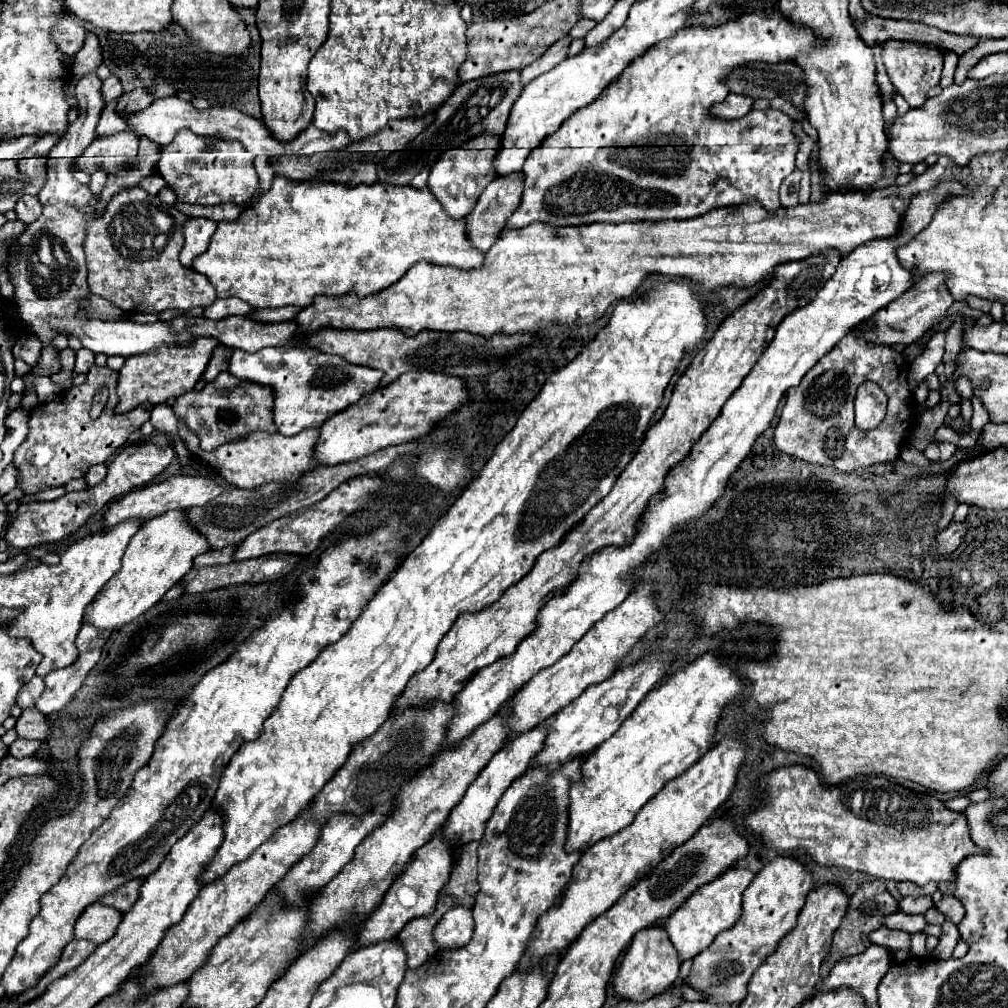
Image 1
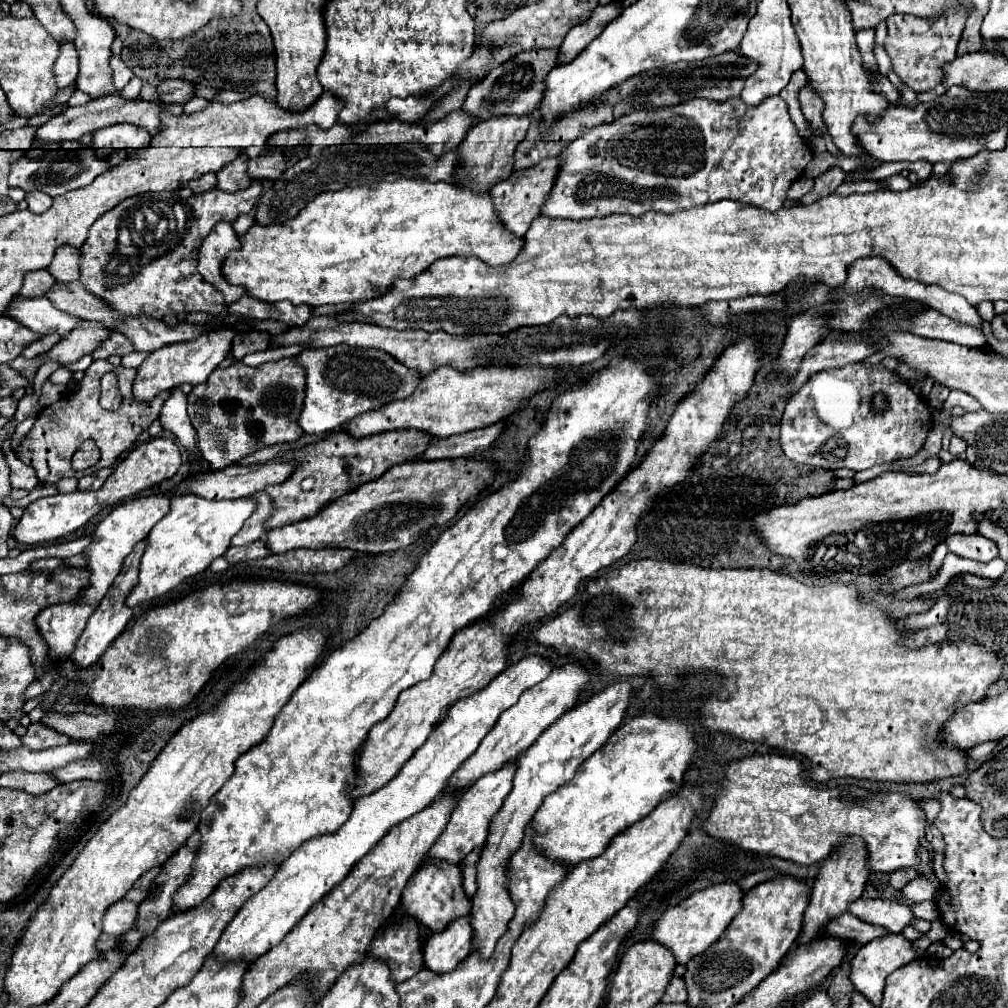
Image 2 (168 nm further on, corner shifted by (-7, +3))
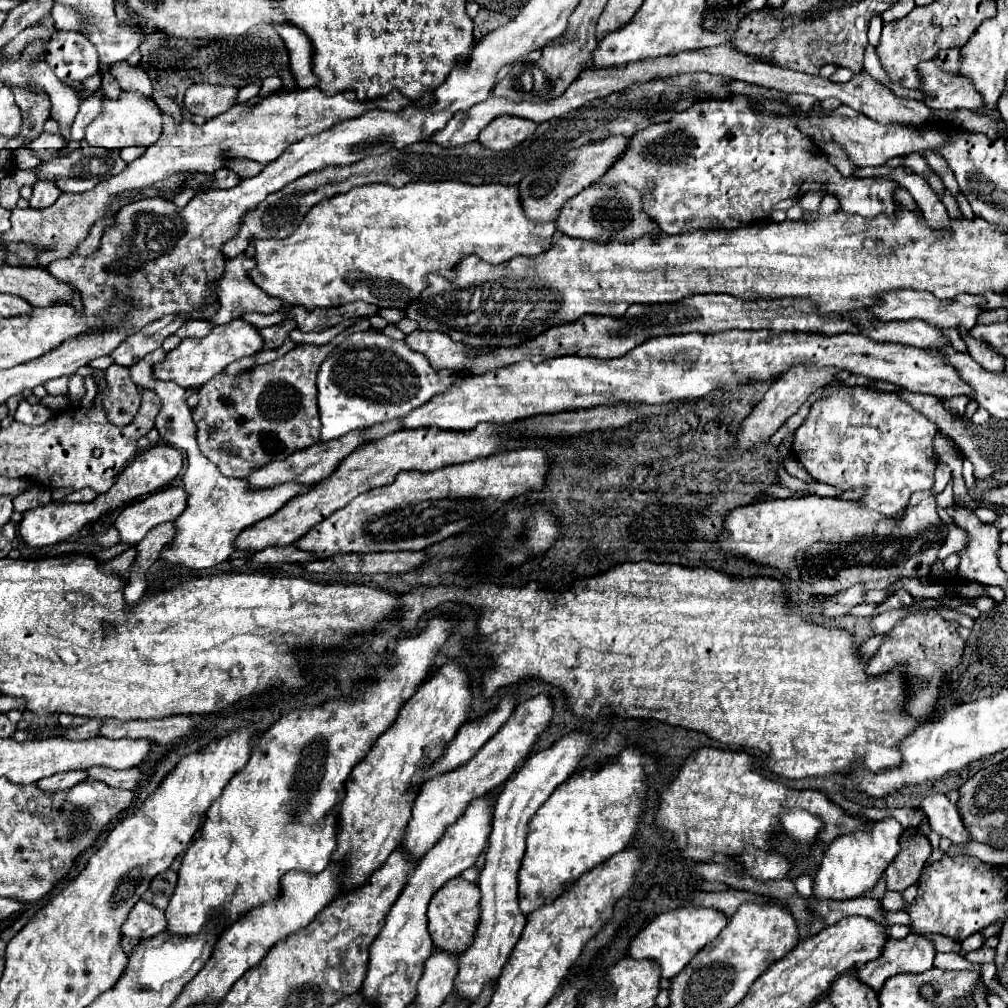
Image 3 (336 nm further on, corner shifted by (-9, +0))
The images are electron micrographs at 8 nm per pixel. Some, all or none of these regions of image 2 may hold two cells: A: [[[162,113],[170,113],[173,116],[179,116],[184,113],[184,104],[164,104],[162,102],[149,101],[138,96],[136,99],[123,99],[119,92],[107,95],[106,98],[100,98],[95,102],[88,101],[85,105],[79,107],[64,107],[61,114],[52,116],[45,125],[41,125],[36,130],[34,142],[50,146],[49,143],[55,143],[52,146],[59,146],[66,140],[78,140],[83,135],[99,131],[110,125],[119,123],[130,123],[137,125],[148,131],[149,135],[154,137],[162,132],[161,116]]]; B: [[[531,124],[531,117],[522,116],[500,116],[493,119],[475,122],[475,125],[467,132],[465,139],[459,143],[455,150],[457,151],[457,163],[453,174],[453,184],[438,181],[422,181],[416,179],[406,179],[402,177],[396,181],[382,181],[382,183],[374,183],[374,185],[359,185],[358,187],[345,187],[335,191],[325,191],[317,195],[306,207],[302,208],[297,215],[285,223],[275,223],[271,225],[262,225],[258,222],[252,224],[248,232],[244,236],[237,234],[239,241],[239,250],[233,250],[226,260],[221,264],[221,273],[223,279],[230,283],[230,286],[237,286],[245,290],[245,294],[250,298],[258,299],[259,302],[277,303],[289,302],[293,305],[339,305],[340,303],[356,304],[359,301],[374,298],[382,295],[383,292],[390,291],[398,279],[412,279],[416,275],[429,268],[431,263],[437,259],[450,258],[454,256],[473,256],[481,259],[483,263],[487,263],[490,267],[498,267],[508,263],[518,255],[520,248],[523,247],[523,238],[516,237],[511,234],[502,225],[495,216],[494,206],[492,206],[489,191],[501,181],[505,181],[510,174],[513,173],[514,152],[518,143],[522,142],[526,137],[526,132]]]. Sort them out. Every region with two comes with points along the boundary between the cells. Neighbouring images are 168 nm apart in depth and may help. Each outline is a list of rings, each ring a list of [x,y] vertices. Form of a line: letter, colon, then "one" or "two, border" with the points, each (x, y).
A: one
B: two, border (453, 184), (457, 187), (471, 190), (475, 194), (488, 193)

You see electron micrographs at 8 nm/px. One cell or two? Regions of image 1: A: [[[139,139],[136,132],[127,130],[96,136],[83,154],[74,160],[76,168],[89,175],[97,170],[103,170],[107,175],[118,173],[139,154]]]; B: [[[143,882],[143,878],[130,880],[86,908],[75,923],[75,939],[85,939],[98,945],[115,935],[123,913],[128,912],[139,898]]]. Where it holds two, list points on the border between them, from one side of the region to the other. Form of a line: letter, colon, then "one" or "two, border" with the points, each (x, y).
A: one
B: two, border (99, 901), (115, 907), (122, 913)

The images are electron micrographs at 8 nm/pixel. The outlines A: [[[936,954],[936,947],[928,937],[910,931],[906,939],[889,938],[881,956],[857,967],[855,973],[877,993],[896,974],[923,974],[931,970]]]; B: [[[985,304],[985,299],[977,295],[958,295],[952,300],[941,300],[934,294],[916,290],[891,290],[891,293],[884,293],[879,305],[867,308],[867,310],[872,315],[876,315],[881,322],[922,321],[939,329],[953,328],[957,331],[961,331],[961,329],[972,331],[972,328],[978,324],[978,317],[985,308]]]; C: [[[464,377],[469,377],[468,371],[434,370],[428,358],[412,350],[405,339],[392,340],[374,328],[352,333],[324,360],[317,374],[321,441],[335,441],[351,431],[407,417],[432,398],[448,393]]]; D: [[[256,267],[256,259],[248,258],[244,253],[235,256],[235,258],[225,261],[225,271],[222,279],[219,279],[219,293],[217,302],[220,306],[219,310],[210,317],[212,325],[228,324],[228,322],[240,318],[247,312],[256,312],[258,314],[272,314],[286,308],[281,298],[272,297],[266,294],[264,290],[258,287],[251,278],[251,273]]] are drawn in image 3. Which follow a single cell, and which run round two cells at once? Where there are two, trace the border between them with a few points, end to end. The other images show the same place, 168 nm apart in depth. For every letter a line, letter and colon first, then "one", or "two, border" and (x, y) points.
A: one
B: one
C: one
D: one

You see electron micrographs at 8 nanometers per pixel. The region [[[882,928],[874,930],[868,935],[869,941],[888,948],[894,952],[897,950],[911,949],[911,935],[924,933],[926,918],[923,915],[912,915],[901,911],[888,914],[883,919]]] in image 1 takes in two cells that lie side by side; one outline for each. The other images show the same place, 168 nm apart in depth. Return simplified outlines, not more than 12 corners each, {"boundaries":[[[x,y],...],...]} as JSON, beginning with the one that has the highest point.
{"boundaries":[[[901,911],[883,919],[885,927],[910,935],[924,933],[926,918]],[[885,925],[871,932],[871,943],[892,952],[911,949],[908,932]]]}

